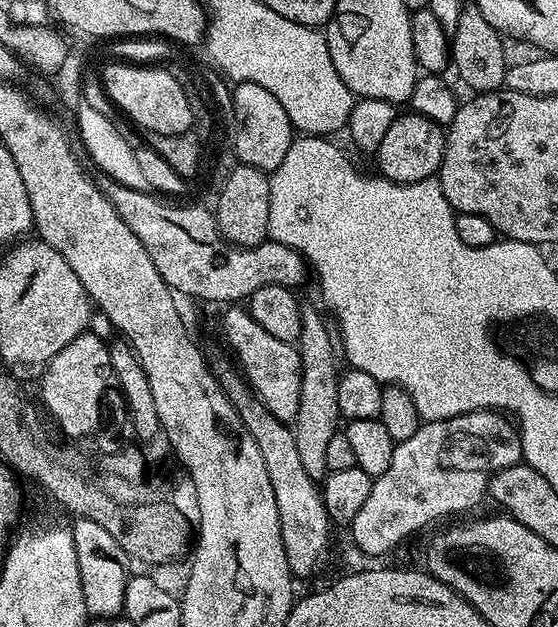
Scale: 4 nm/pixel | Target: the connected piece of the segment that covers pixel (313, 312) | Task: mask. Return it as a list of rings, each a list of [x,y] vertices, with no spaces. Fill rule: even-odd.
[[[307,306],[300,307],[300,312],[301,334],[297,347],[301,358],[301,402],[297,406],[297,418],[293,421],[293,431],[297,451],[306,473],[319,482],[328,475],[325,458],[329,441],[341,428],[341,417],[337,406],[337,386],[341,372],[340,369],[335,369],[337,344],[333,339],[332,329],[330,332],[326,322],[323,321],[324,313],[322,311],[319,313],[317,309]],[[331,336],[333,341],[331,341]]]

